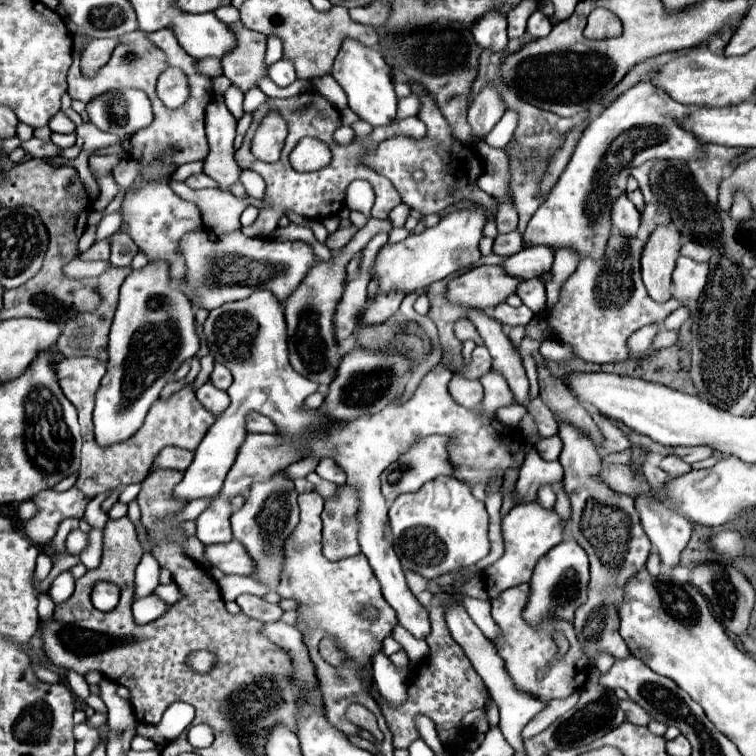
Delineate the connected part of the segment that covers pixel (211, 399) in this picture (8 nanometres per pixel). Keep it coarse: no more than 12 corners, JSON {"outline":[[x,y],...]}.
{"outline":[[207,380],[197,398],[215,416],[227,408],[227,392]]}

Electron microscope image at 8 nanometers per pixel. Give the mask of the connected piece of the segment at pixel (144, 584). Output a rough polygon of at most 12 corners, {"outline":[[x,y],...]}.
{"outline":[[145,552],[135,574],[135,600],[159,586],[159,564]]}

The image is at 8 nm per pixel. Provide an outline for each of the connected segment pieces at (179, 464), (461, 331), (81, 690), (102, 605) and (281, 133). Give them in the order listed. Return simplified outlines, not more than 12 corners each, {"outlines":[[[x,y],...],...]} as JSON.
{"outlines":[[[169,446],[155,458],[155,468],[183,470],[193,452]],[[467,318],[455,324],[455,336],[461,342],[473,340],[477,346],[485,342],[479,338]],[[65,670],[69,688],[79,698],[89,696],[87,682],[81,674]],[[97,582],[91,600],[97,610],[109,612],[119,602],[119,588]],[[269,112],[255,132],[251,152],[277,162],[287,124]]]}

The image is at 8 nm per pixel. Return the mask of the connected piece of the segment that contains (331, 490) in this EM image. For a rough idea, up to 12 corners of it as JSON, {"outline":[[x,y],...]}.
{"outline":[[315,472],[307,480],[323,498],[335,496],[337,486]]}

